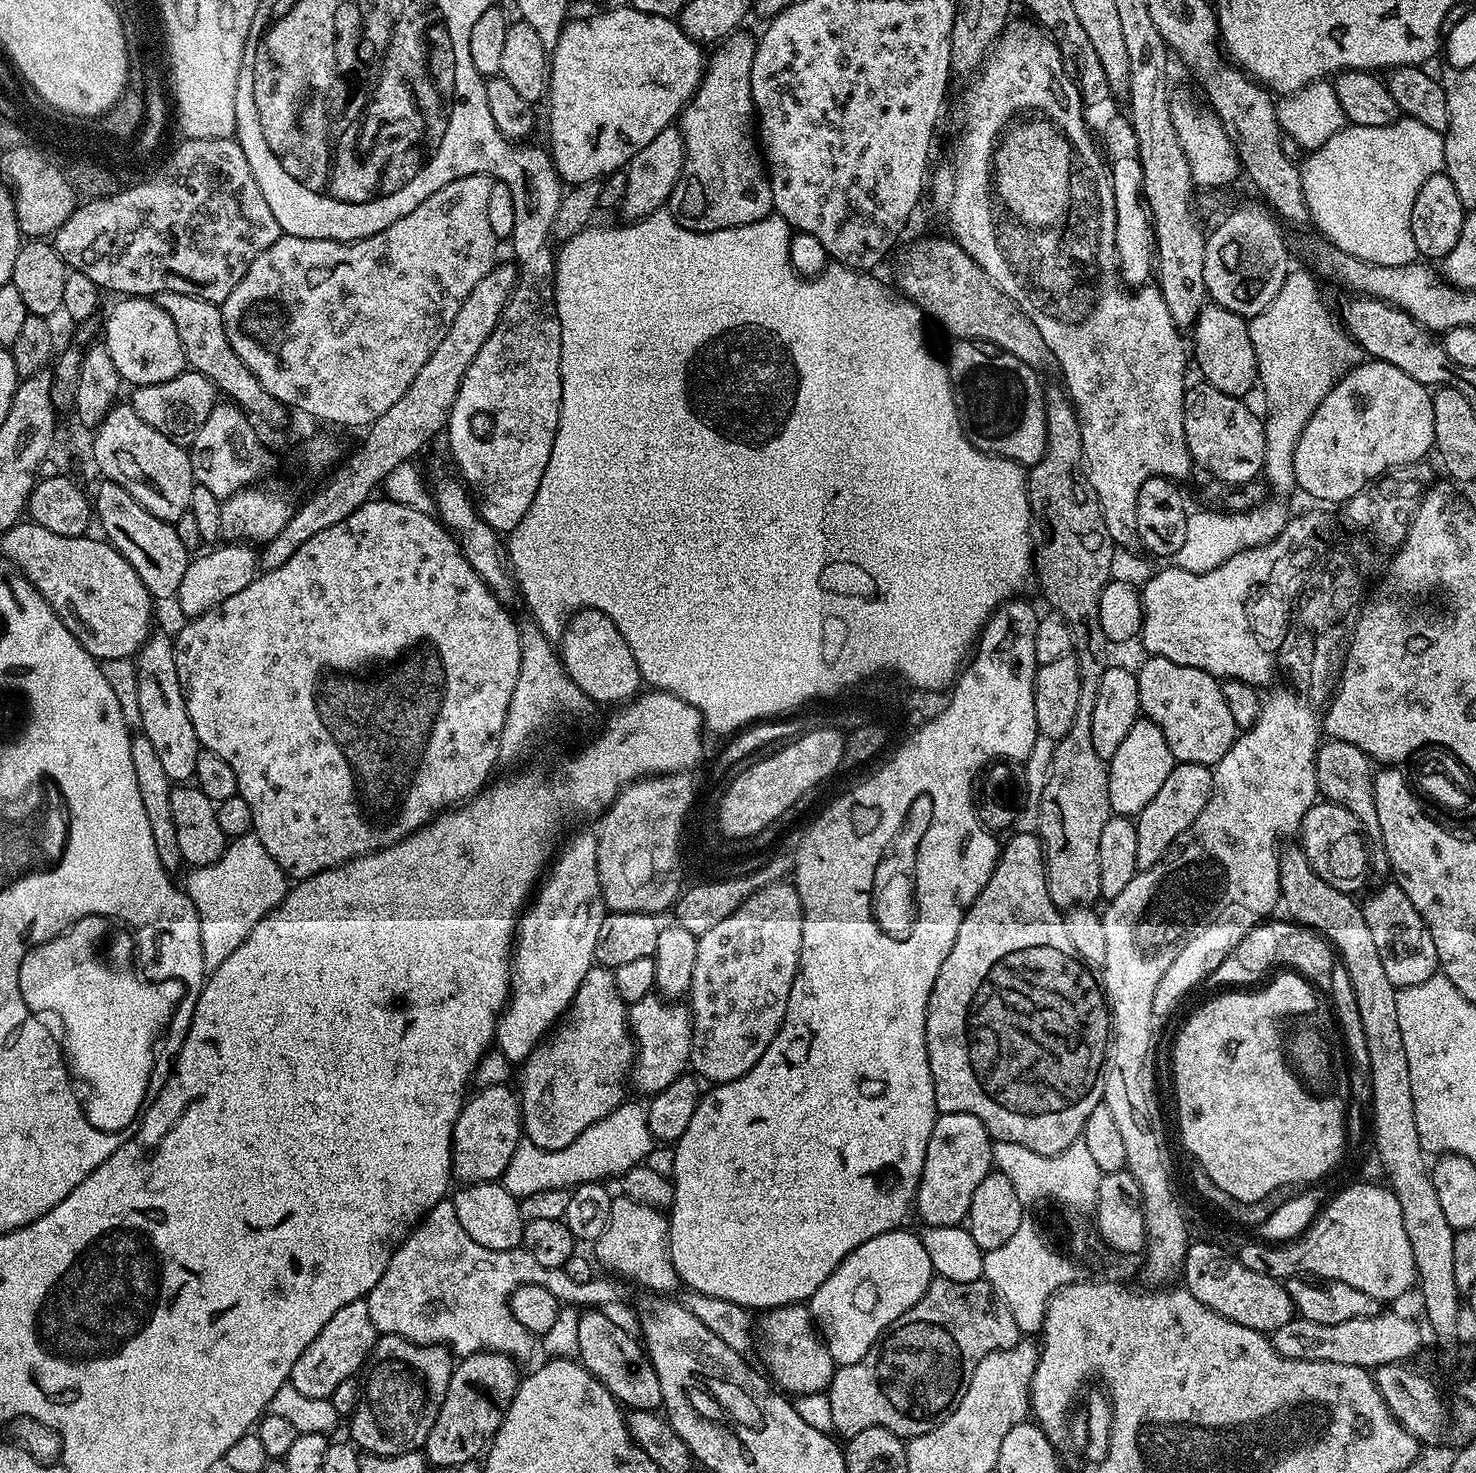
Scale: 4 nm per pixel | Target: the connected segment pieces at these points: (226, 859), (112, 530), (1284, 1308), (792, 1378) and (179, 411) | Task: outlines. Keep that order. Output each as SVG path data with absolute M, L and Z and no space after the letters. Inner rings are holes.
M255 834L235 837L218 862L193 868L187 874L186 891L198 910L202 958L208 970L222 966L222 962L246 942L250 930L284 901L290 887L289 877L284 875L282 866L266 854L266 846L262 846Z
M101 479L99 483L96 496L94 492L94 516L104 527L103 535L124 555L126 562L134 566L138 578L142 578L142 586L146 586L153 601L171 601L178 586L182 586L182 577L190 559L190 550L182 546L175 523L154 518L146 506L138 506L138 502L134 502L134 498L130 498L130 494L112 480Z
M1202 1240L1189 1243L1182 1269L1183 1287L1194 1294L1202 1306L1210 1306L1218 1314L1230 1318L1230 1322L1238 1322L1238 1326L1250 1326L1250 1330L1258 1330L1262 1334L1270 1334L1278 1330L1278 1326L1286 1326L1286 1322L1294 1318L1287 1287L1266 1274L1246 1270L1239 1258L1224 1256L1223 1250L1219 1244Z
M803 1303L787 1304L781 1308L769 1308L761 1316L764 1316L760 1320L760 1334L764 1340L763 1367L774 1381L775 1387L793 1397L825 1391L838 1365L830 1358L830 1350L824 1345L816 1325L812 1323L812 1314L807 1307Z
M185 370L166 382L138 384L131 389L130 403L134 414L142 422L154 426L158 434L166 434L175 444L191 445L193 438L202 430L202 422L210 418L210 410L218 403L218 390L202 374Z

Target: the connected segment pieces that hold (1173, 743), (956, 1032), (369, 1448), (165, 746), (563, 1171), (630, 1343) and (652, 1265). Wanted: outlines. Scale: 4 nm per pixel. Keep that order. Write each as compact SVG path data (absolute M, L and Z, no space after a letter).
M1148 656L1145 661L1145 664L1136 672L1141 713L1147 719L1153 720L1162 730L1162 734L1166 737L1166 746L1170 746L1170 754L1174 754L1177 762L1215 766L1222 758L1222 754L1230 750L1230 746L1238 735L1234 718L1226 706L1221 681L1194 666L1178 666L1178 662L1170 662L1170 658Z
M1016 832L1008 841L1003 841L1000 855L996 858L996 869L962 918L962 926L958 926L958 938L954 938L954 946L950 946L950 954L946 954L946 962L942 962L942 970L938 970L938 978L934 978L934 986L930 990L926 1014L926 1050L930 1058L930 1074L934 1078L934 1098L940 1112L974 1114L974 1118L986 1126L993 1141L1014 1142L1018 1146L1026 1146L1026 1150L1034 1150L1034 1154L1053 1156L1081 1139L1086 1118L1090 1118L1090 1110L1102 1103L1102 1073L1110 1051L1110 1009L1097 973L1085 964L1074 946L1070 946L1061 909L1057 908L1048 893L1044 847L1036 832Z
M381 1335L362 1369L362 1391L352 1412L351 1443L361 1453L397 1456L423 1449L430 1426L442 1410L454 1356L442 1344L415 1344L401 1336Z
M159 630L153 631L136 653L134 663L138 674L139 731L150 738L162 767L173 782L191 781L195 777L198 754L202 749L198 734L194 734L194 722L190 722L190 714L186 710L184 686L176 669L173 637Z
M625 1102L606 1118L588 1126L570 1142L570 1146L562 1146L562 1150L542 1150L534 1146L527 1138L521 1138L510 1158L510 1166L506 1166L502 1183L504 1189L517 1200L530 1194L538 1194L541 1190L571 1190L577 1184L604 1182L615 1176L620 1178L632 1167L643 1165L652 1152L654 1137L648 1125L648 1109L642 1103Z
M584 1310L574 1320L574 1348L578 1353L579 1363L584 1369L616 1399L617 1404L625 1409L646 1410L655 1412L664 1403L662 1385L658 1383L658 1374L648 1361L648 1353L643 1343L633 1333L614 1326L602 1310Z
M623 1194L617 1195L610 1206L610 1222L606 1222L606 1230L602 1230L600 1237L594 1241L594 1248L596 1248L597 1256L595 1259L597 1261L600 1259L609 1268L607 1269L609 1273L628 1282L634 1280L642 1287L650 1288L651 1293L672 1294L675 1288L681 1287L680 1279L668 1253L668 1216L659 1208L652 1208L648 1204L634 1201Z

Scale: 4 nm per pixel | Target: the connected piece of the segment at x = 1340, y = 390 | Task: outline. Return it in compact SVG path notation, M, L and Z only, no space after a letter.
M1368 358L1349 368L1336 381L1336 385L1332 387L1330 394L1326 394L1326 398L1322 398L1322 402L1314 410L1310 422L1306 422L1306 430L1302 430L1302 438L1298 438L1298 446L1294 450L1294 478L1296 479L1296 488L1299 491L1304 491L1308 496L1313 496L1316 500L1325 500L1328 504L1341 503L1340 505L1343 505L1345 502L1352 500L1354 494L1361 492L1367 484L1371 484L1373 480L1378 480L1381 476L1384 476L1391 468L1421 463L1425 459L1424 455L1427 452L1431 453L1433 451L1435 443L1432 392L1425 385L1414 382L1414 378L1410 378L1410 374L1406 374L1406 370L1398 370L1398 366L1390 366L1390 362Z

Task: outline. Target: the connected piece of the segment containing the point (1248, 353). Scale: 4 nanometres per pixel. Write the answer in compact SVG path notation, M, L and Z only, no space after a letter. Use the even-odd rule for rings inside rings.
M1208 302L1196 315L1196 323L1191 325L1191 332L1190 352L1194 357L1195 367L1197 364L1204 375L1201 376L1203 383L1214 386L1214 390L1222 390L1222 394L1241 398L1247 397L1246 394L1252 387L1257 387L1254 346L1250 342L1250 330L1245 317Z

